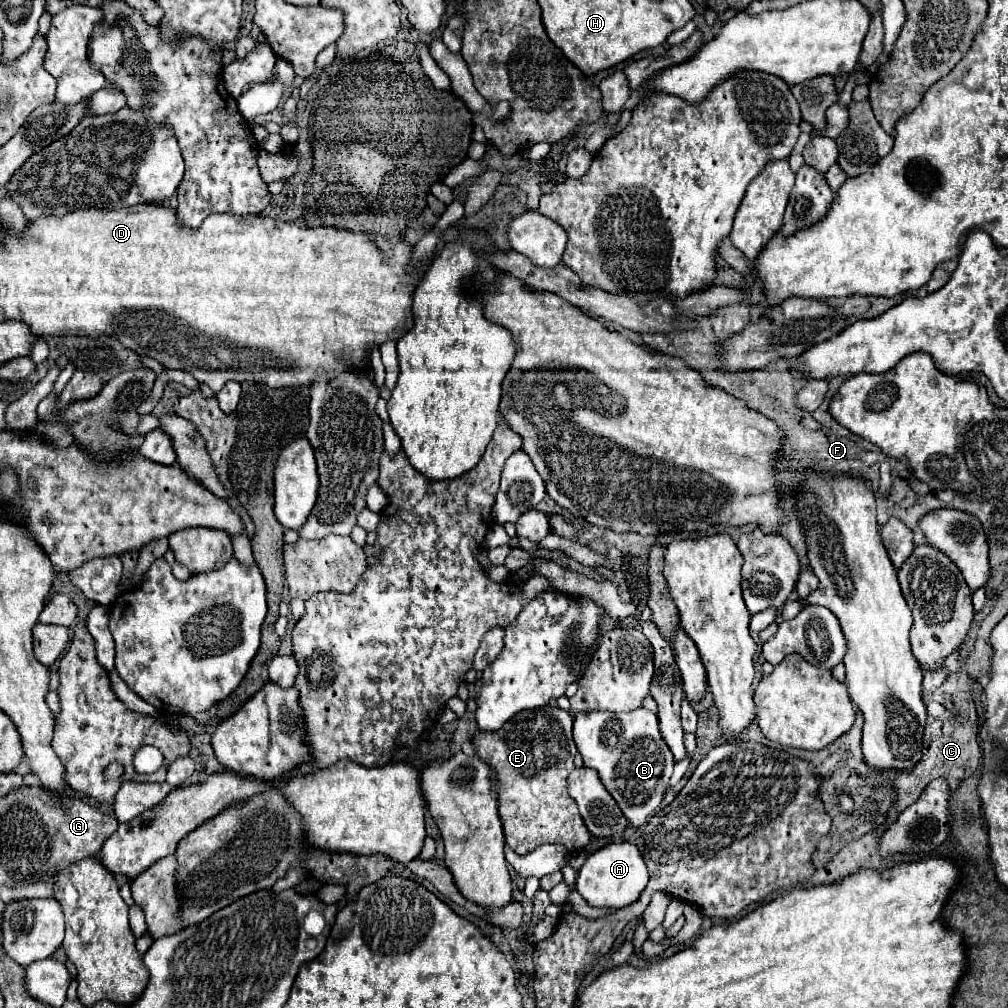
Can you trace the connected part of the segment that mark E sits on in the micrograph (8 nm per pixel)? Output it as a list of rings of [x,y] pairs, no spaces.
[[[546,705],[546,707],[538,707],[538,709],[530,709],[530,711],[522,711],[522,713],[514,715],[514,719],[508,719],[508,721],[502,725],[502,729],[498,729],[498,731],[480,731],[478,735],[472,737],[472,743],[474,743],[474,747],[476,747],[478,757],[480,757],[484,763],[488,763],[488,765],[496,771],[496,781],[500,783],[500,789],[498,789],[498,815],[500,815],[502,829],[504,829],[504,835],[506,835],[506,843],[508,843],[510,849],[512,849],[514,853],[518,853],[518,855],[528,855],[534,847],[544,845],[544,843],[564,843],[566,849],[568,849],[570,853],[574,853],[574,851],[580,851],[582,847],[586,847],[588,841],[590,841],[590,833],[588,833],[588,829],[586,829],[586,825],[584,825],[584,821],[582,821],[582,817],[580,817],[580,813],[578,813],[578,807],[576,807],[574,799],[570,799],[570,795],[566,793],[566,777],[568,777],[570,771],[574,769],[574,755],[576,755],[576,745],[574,745],[574,741],[572,741],[572,719],[574,719],[574,717],[572,717],[568,711],[564,711],[564,709],[560,709],[560,707]]]

